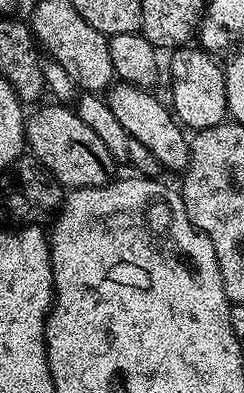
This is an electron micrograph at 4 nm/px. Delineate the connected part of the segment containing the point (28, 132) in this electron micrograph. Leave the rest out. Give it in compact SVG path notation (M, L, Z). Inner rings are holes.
M68 105L37 106L36 112L27 116L24 125L24 138L31 158L45 167L66 189L78 187L100 187L113 178L112 170L118 167L110 149L102 145L102 140L82 121L75 110Z

